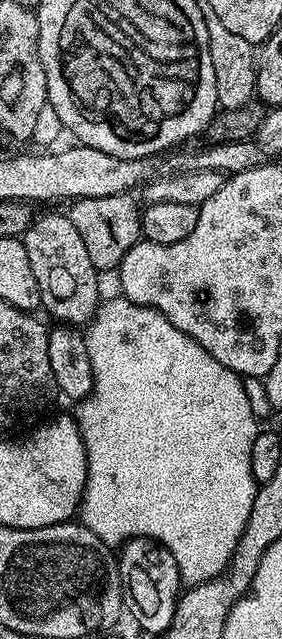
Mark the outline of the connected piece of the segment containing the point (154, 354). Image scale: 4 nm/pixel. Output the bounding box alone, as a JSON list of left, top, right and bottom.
[75,297,255,584]

